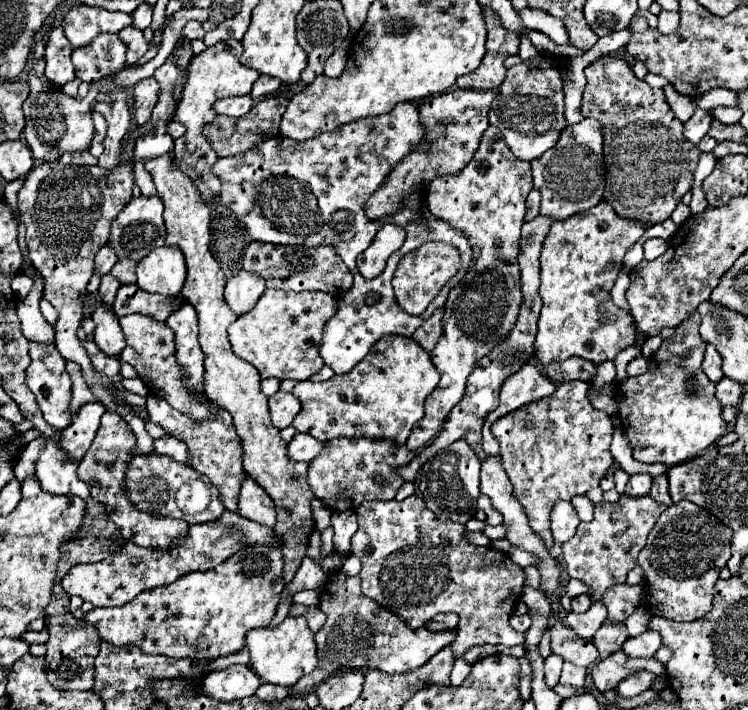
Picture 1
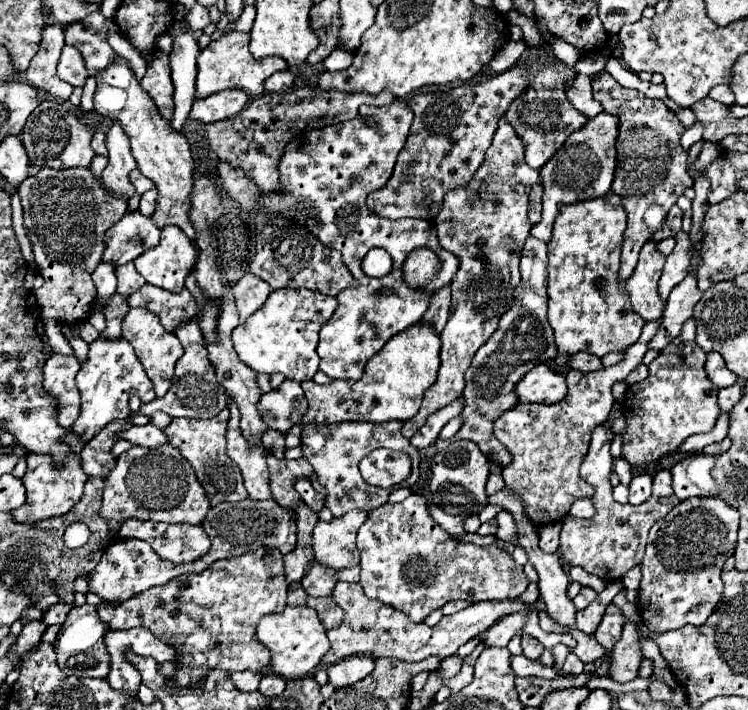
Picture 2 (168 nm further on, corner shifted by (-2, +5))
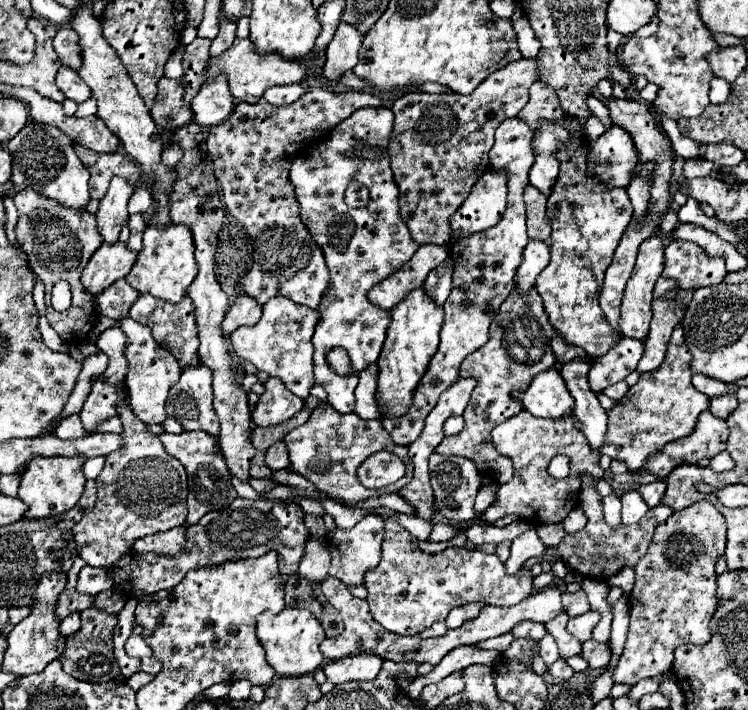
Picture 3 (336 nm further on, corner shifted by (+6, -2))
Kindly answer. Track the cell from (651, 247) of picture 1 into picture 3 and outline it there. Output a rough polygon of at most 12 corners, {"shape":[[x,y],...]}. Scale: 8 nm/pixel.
{"shape":[[693,242],[665,248],[663,278],[681,290],[721,284],[725,258]]}

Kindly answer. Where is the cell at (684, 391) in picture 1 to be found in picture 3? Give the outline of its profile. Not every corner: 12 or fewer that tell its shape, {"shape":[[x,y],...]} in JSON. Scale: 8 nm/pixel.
{"shape":[[681,324],[663,364],[607,412],[599,450],[637,472],[693,432],[709,398],[691,384]]}

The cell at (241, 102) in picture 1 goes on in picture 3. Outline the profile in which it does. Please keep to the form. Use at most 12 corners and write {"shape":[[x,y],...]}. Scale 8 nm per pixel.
{"shape":[[225,76],[201,84],[191,100],[199,126],[221,124],[233,112]]}

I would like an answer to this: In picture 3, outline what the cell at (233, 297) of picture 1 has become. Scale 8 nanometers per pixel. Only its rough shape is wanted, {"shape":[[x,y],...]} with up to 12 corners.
{"shape":[[241,294],[223,320],[229,338],[261,318],[261,306]]}

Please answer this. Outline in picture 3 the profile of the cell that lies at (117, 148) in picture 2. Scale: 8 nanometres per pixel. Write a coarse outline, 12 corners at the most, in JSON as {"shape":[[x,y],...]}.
{"shape":[[123,178],[99,202],[97,230],[115,244],[127,224],[133,188]]}

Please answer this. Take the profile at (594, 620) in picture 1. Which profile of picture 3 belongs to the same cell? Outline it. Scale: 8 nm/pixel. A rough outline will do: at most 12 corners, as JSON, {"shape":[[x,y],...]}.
{"shape":[[599,612],[569,618],[567,630],[579,642],[591,640]]}

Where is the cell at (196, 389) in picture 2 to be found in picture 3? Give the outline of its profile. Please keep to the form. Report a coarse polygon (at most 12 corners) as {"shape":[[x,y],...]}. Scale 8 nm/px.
{"shape":[[185,368],[167,414],[217,438],[211,370]]}

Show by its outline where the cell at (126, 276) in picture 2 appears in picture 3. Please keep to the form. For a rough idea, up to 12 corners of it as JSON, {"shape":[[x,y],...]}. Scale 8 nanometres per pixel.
{"shape":[[117,280],[95,298],[101,316],[123,318],[139,294]]}

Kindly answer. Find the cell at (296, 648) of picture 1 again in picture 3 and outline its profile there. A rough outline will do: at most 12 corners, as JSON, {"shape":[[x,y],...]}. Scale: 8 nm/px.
{"shape":[[305,608],[263,612],[257,636],[277,676],[323,664],[325,630]]}

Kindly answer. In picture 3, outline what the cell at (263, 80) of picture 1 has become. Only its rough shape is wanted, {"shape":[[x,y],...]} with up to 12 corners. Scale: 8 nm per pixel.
{"shape":[[301,84],[269,88],[263,98],[285,106],[297,102],[305,88]]}

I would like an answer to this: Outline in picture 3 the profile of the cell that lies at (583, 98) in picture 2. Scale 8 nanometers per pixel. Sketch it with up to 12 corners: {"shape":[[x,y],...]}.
{"shape":[[591,116],[585,124],[589,142],[595,142],[605,128],[597,116]]}

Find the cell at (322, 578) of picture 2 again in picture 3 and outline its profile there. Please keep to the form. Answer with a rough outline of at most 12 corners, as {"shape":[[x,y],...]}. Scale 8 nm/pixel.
{"shape":[[309,540],[297,572],[323,582],[331,556],[327,542]]}

